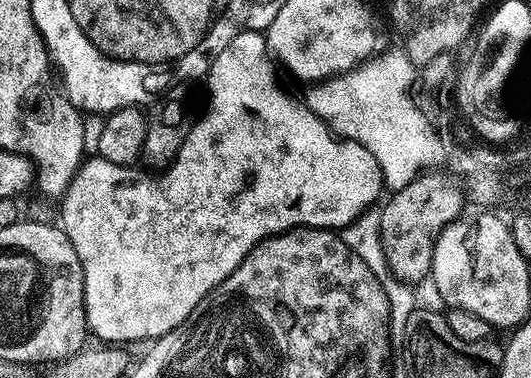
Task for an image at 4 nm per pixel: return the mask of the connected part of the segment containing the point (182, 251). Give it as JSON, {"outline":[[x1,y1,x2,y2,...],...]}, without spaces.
{"outline":[[238,31,235,37,231,37,227,41,227,45,224,47,223,53,219,53,219,57,215,57,215,61,210,65,207,74,204,76,203,83,206,83,206,85,209,86,209,104,206,105,205,112,201,115,201,120,199,120,198,123,196,120,196,122,190,126,187,137,179,149,179,153,175,158,173,158,172,163,158,174,161,175,158,179,148,179,145,175,132,175,134,172,129,169,122,170,121,173,111,173,111,169,109,169,109,173,103,173,103,165,101,165,101,171,99,171,99,175,97,175,97,179,95,179,93,199,91,199,91,211,89,211,89,213,91,213,91,219,85,219,85,223,83,223,83,225,87,225,87,231,79,233,79,235,87,235,87,239,79,241,79,243,81,243,81,252,77,254,81,263,83,260,89,259,89,285,87,285,87,273,83,273,83,293,85,294,85,325,86,328,91,329,92,338,93,335,97,338,94,340,100,341,105,345,130,345,129,343,137,343,140,339,147,339,149,337,155,339,155,341,160,340,163,335,167,334,174,327,180,326,182,320,185,320,188,317,190,311,195,309,197,303,203,301,203,299,211,293,212,289,216,285,223,282,224,279,228,277,228,275,232,273,232,271,236,269,242,261,244,261,244,259,249,255,249,251,252,250,257,243,261,243,264,239,267,239,270,236,290,231,293,228,320,227,340,229,346,227,348,223,358,219,364,211,370,210,370,208,376,204,373,202,375,202,377,198,379,198,378,200,382,198,381,191,383,192,383,180,381,178,381,170,379,169,379,165,371,157,369,150,355,141,343,139,334,135,333,130,327,126,312,109,309,108,308,103,302,101,300,98,297,98,298,100,292,99,292,97,289,96,283,88,281,88,281,83,277,80,277,71,279,72,279,67,275,62,274,56,270,52,268,38,259,31]]}

